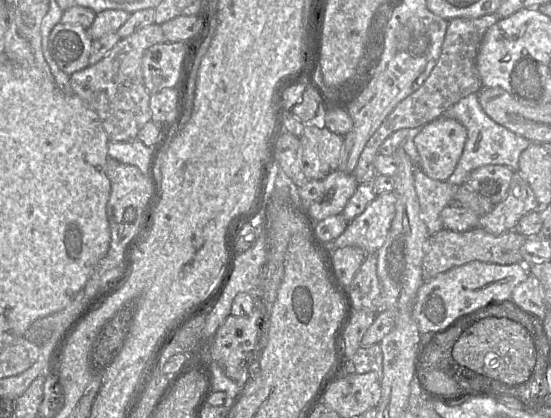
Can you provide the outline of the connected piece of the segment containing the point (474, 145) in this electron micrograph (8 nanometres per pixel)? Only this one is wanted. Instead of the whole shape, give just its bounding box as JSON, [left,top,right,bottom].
[441,93,531,185]

